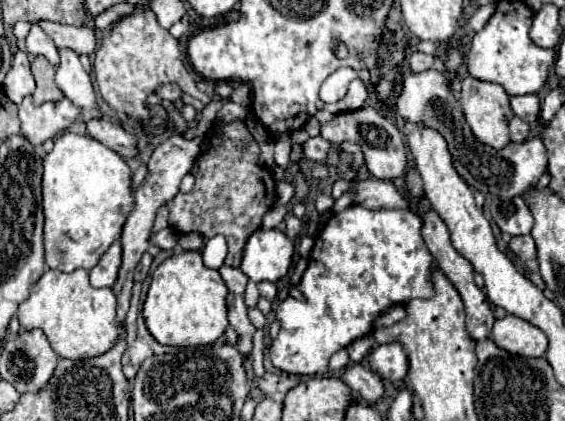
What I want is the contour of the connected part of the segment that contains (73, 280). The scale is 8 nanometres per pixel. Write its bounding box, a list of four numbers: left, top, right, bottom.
[18,270,120,360]

